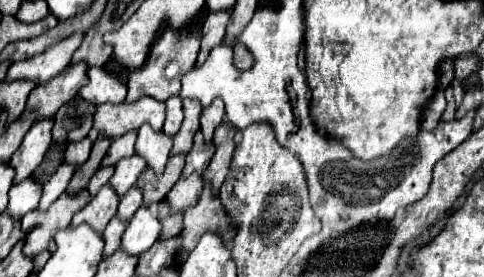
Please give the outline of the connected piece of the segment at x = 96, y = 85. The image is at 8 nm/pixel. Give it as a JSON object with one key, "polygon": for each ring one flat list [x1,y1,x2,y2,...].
{"polygon":[[102,68,88,70,88,84,78,92,90,104,122,104,126,98,126,84,110,76]]}

